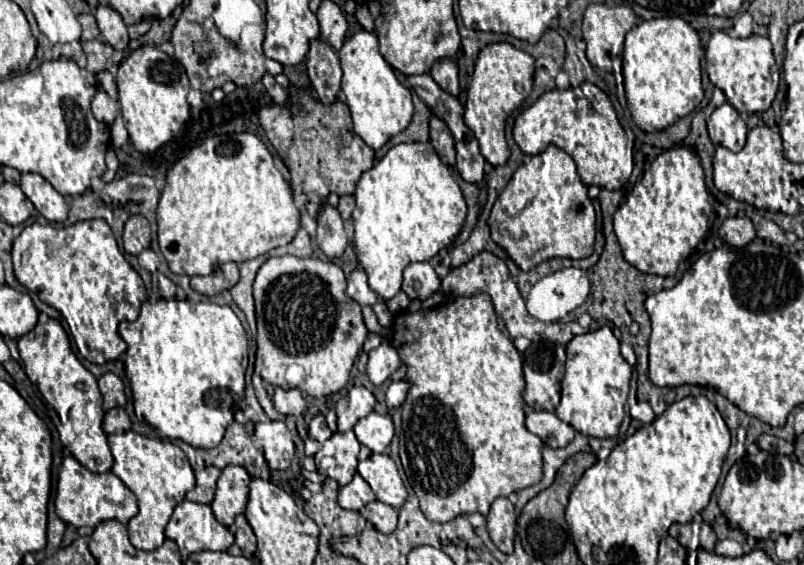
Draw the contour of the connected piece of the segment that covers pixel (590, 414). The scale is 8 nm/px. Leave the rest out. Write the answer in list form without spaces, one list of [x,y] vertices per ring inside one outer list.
[[[609,327],[577,335],[566,345],[565,377],[561,383],[561,403],[555,413],[575,431],[599,439],[611,439],[619,433],[623,407],[629,393],[631,365],[621,357],[619,339]]]

